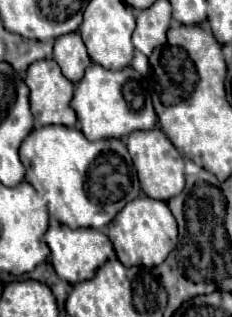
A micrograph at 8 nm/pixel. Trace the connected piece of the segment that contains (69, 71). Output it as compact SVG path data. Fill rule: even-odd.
M77 31L55 39L53 59L59 63L63 75L73 83L77 83L83 77L85 69L91 65L85 43Z

